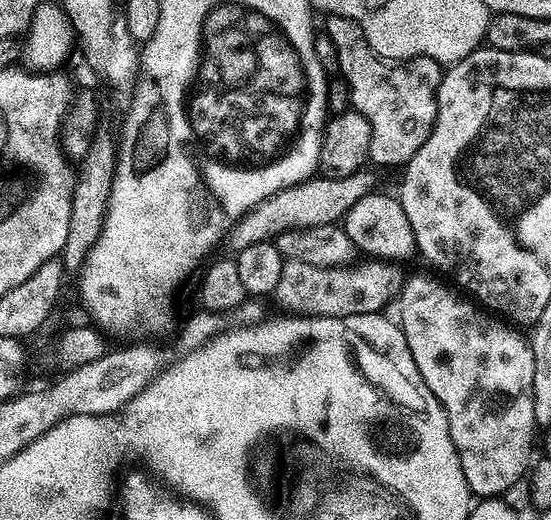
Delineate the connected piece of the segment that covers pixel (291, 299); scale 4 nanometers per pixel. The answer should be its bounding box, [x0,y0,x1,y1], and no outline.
[272,259,404,318]

